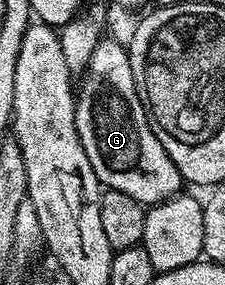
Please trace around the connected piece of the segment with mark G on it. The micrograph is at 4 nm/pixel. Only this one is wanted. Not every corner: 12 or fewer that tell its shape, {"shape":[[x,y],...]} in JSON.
{"shape":[[124,43],[77,82],[81,148],[106,189],[147,208],[183,177],[153,132]]}

